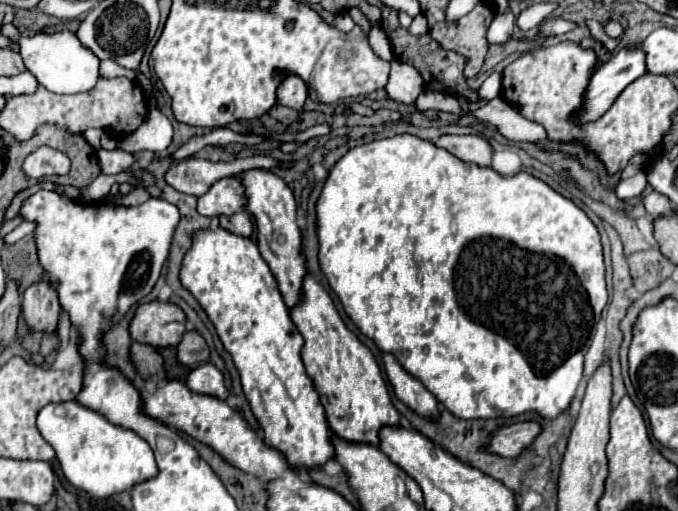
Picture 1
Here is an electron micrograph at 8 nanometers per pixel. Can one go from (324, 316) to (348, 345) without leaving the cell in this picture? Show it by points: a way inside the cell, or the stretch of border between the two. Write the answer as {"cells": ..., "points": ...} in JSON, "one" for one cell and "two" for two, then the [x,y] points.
{"cells":"one","points":[[341,328]]}

